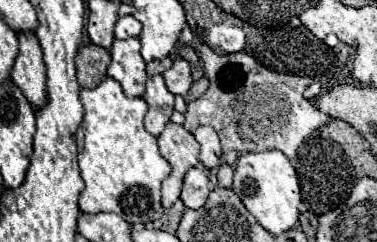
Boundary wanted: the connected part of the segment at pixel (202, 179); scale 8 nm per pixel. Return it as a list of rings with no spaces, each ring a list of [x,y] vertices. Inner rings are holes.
[[[201,165],[189,169],[185,175],[183,191],[181,191],[181,201],[185,203],[185,207],[189,207],[189,209],[203,207],[209,191],[211,191],[211,183],[209,183],[207,169]]]

